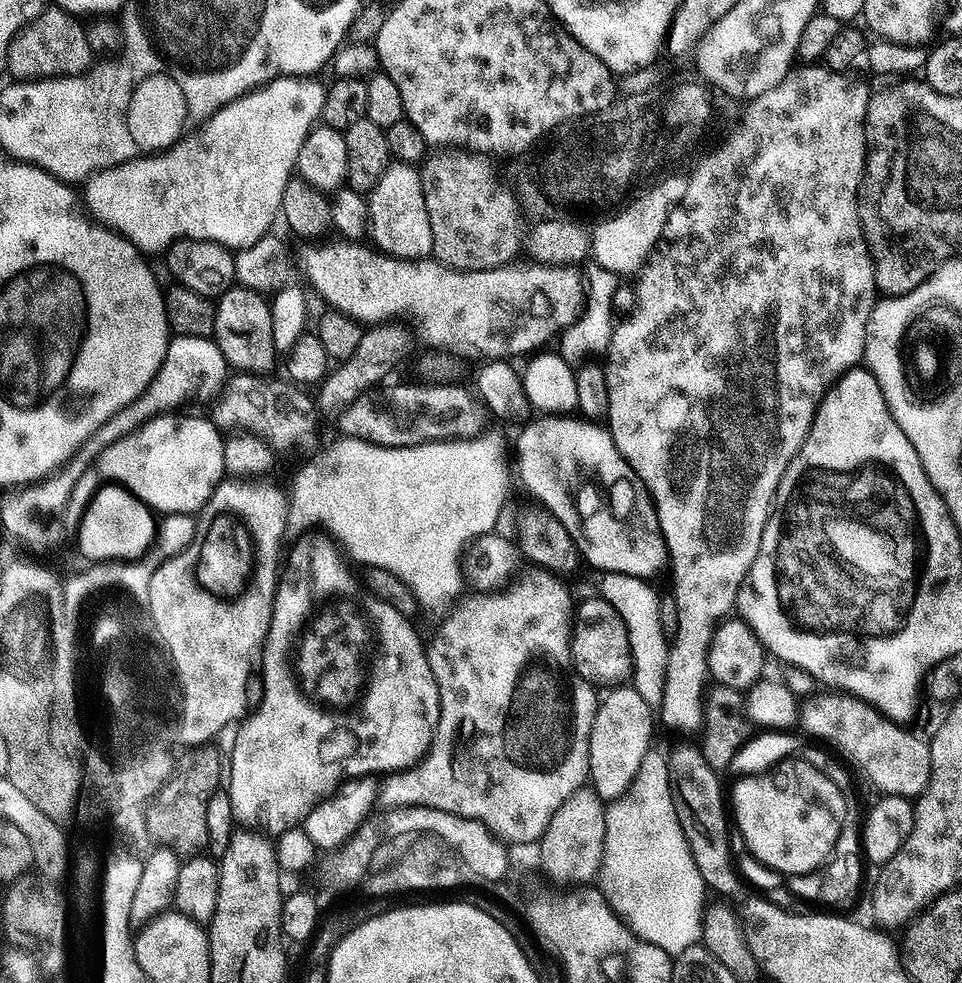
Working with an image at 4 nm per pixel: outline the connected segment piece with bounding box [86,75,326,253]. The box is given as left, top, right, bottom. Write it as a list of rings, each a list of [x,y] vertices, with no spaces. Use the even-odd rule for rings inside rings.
[[[311,75],[278,76],[275,80],[270,80],[267,84],[260,85],[259,88],[253,88],[252,91],[247,92],[244,96],[240,96],[237,100],[232,100],[226,106],[222,106],[215,114],[207,117],[203,124],[177,140],[171,148],[159,154],[149,154],[143,158],[128,160],[124,164],[117,166],[117,168],[107,168],[93,177],[89,177],[86,182],[86,187],[88,187],[87,211],[100,223],[115,228],[135,248],[139,248],[145,253],[156,252],[159,248],[160,251],[166,250],[175,240],[183,239],[213,240],[216,244],[223,244],[229,250],[253,248],[254,245],[261,243],[267,237],[264,235],[271,230],[272,223],[278,220],[281,215],[282,190],[286,190],[286,182],[296,172],[296,159],[298,158],[298,150],[302,150],[302,142],[306,139],[308,133],[317,127],[318,121],[321,119],[324,111],[325,91],[325,85],[323,83],[320,85],[316,78]],[[112,192],[120,192],[120,196],[116,196],[116,200],[112,200]]]

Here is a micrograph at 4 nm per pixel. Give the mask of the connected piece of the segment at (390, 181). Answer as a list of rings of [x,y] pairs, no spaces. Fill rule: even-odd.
[[[393,161],[380,176],[366,198],[368,204],[368,234],[371,243],[385,255],[404,260],[429,257],[433,248],[429,215],[422,194],[420,173],[411,163]]]

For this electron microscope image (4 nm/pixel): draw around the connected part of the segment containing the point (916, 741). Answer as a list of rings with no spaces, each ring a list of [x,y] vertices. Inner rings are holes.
[[[817,695],[803,701],[798,714],[802,728],[804,724],[810,735],[821,736],[825,740],[821,741],[835,749],[857,773],[860,771],[877,788],[877,793],[885,796],[919,797],[930,782],[932,762],[929,741],[899,728],[899,723],[887,718],[878,708],[857,696],[828,695],[832,696]]]

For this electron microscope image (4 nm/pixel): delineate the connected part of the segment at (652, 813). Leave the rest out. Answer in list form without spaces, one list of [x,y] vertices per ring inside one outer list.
[[[656,754],[648,755],[624,795],[607,805],[604,865],[600,868],[598,885],[600,884],[599,891],[608,905],[616,909],[620,919],[639,940],[658,946],[658,950],[675,958],[682,950],[701,943],[706,885],[702,874],[698,874],[698,866],[694,866],[694,858],[678,822],[672,781],[668,778],[668,765],[669,761],[665,757],[663,760]]]

